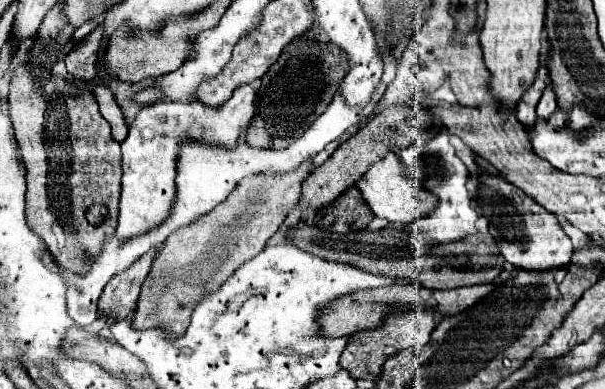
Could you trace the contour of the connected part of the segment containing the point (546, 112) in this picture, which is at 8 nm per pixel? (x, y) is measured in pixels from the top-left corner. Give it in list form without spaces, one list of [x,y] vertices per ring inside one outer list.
[[[545,88],[539,104],[537,104],[537,118],[549,118],[553,112],[557,110],[557,100],[555,100],[555,92],[549,88]]]

